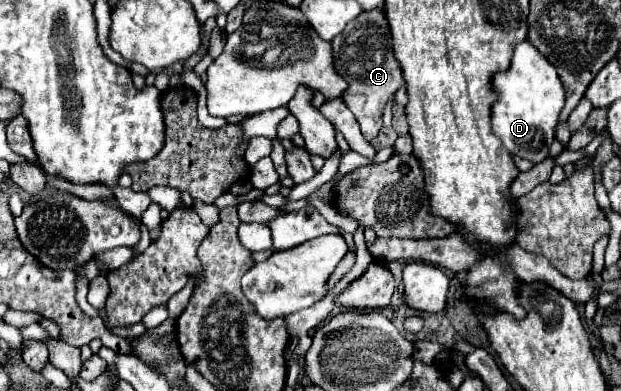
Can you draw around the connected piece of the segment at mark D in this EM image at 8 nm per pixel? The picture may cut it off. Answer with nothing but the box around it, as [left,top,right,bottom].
[491,40,565,164]

